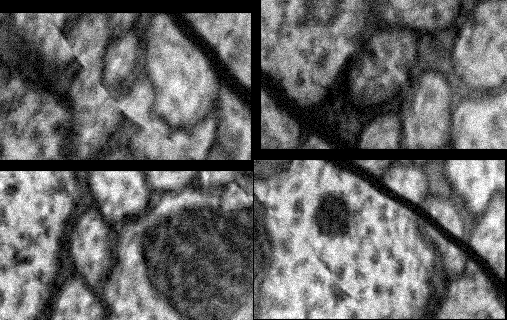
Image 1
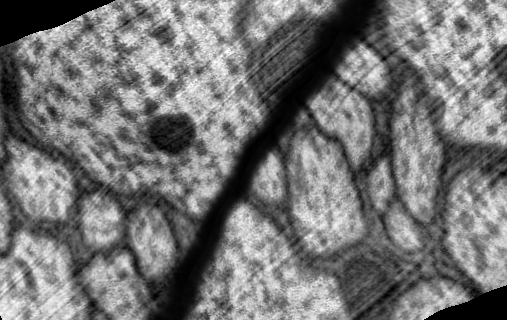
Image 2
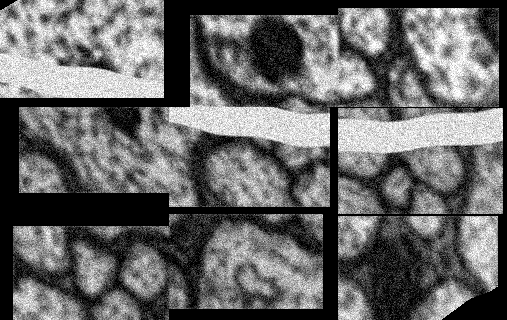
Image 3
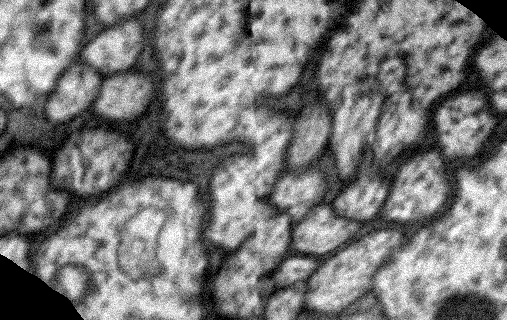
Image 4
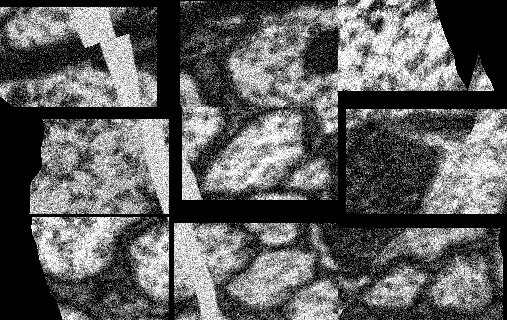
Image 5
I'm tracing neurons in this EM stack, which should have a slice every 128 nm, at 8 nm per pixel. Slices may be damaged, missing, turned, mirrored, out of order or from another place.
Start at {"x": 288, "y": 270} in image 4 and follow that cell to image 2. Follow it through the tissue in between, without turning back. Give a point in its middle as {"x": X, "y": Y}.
{"x": 380, "y": 187}

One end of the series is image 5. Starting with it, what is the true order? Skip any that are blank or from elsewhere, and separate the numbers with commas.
5, 1, 2, 3, 4

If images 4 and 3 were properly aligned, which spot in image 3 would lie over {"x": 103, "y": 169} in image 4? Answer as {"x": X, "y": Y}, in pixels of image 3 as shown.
{"x": 173, "y": 292}

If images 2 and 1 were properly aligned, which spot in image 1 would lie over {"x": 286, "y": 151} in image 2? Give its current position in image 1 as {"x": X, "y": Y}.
{"x": 211, "y": 112}

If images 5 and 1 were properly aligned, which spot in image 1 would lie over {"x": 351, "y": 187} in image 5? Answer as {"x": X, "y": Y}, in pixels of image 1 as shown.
{"x": 219, "y": 234}

